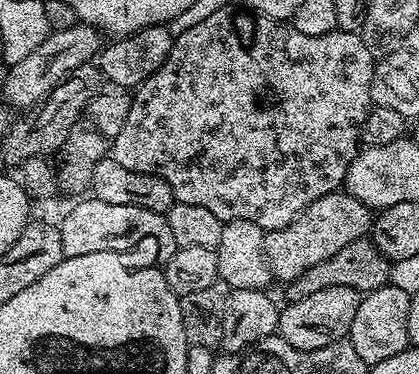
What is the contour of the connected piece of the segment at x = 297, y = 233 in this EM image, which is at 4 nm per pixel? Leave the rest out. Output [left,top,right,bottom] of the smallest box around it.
[264,190,374,282]

